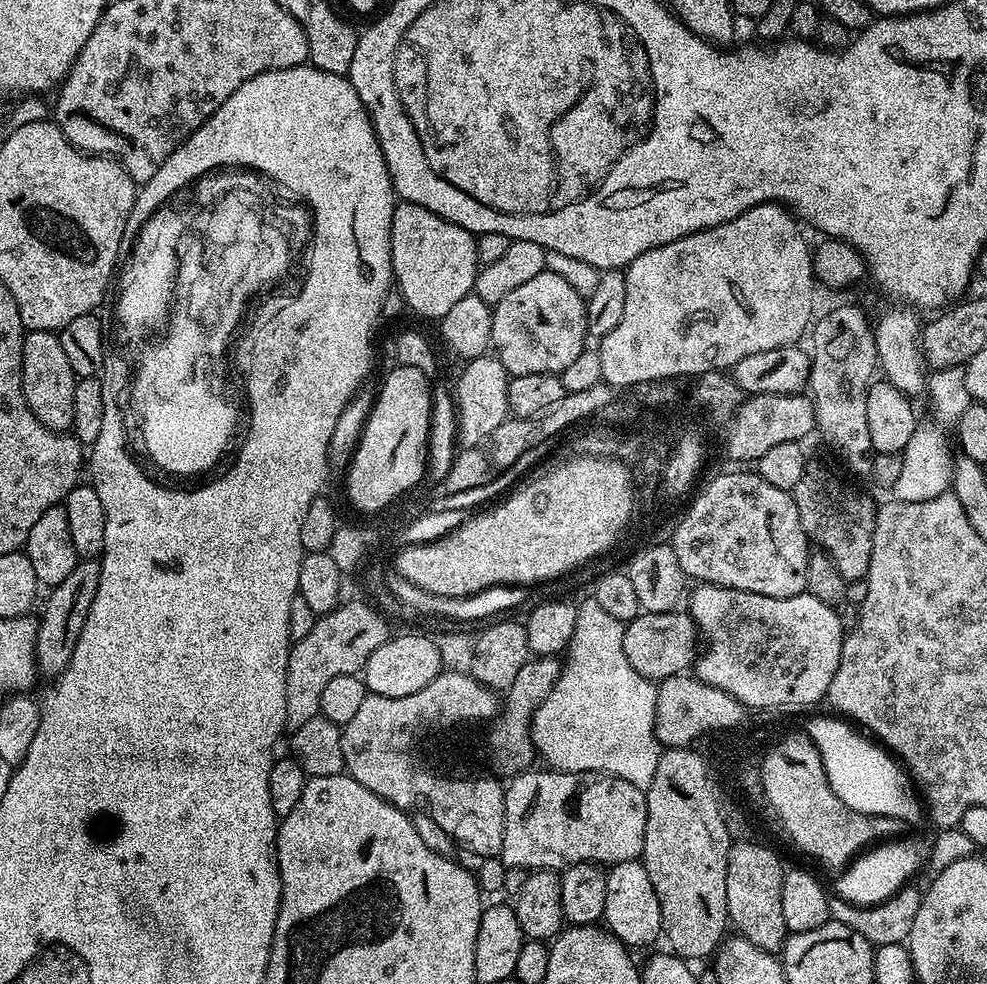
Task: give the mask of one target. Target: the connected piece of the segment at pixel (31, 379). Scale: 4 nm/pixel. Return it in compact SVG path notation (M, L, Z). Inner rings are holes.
M25 331L22 346L22 390L34 418L55 432L68 432L74 422L74 390L78 377L70 370L70 361L54 332Z

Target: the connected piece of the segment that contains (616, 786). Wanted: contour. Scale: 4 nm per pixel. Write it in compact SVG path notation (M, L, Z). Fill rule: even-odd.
M529 770L521 772L507 781L504 790L504 833L502 834L502 846L499 859L504 860L503 867L523 868L525 870L565 870L573 864L592 863L601 866L611 866L618 862L637 859L643 853L644 839L646 838L646 798L645 789L634 786L617 776L607 776L604 772L557 772L555 770L543 770L536 772Z

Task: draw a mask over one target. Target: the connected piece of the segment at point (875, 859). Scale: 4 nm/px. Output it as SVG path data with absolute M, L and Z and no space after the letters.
M905 835L887 842L881 842L855 857L843 869L844 872L836 880L835 895L841 896L851 904L881 904L889 900L894 893L909 883L908 880L920 867L928 864L930 851L929 841L923 840L920 836Z

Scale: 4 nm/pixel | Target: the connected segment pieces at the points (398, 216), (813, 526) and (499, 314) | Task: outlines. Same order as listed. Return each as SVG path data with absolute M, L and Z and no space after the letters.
M397 203L390 234L392 278L407 311L439 322L475 289L478 261L476 236L417 204Z
M812 466L805 469L791 493L809 541L833 560L847 582L863 581L870 570L870 554L874 550L877 503L856 488L847 489L834 475Z
M546 270L538 274L538 278L530 278L530 282L518 286L518 290L513 290L511 294L506 294L506 298L502 298L502 302L498 302L492 308L491 347L494 349L494 355L502 362L509 377L551 372L564 374L564 371L583 354L584 340L589 339L587 313L585 297L580 296L578 290L574 290L574 286L566 282L566 278Z

